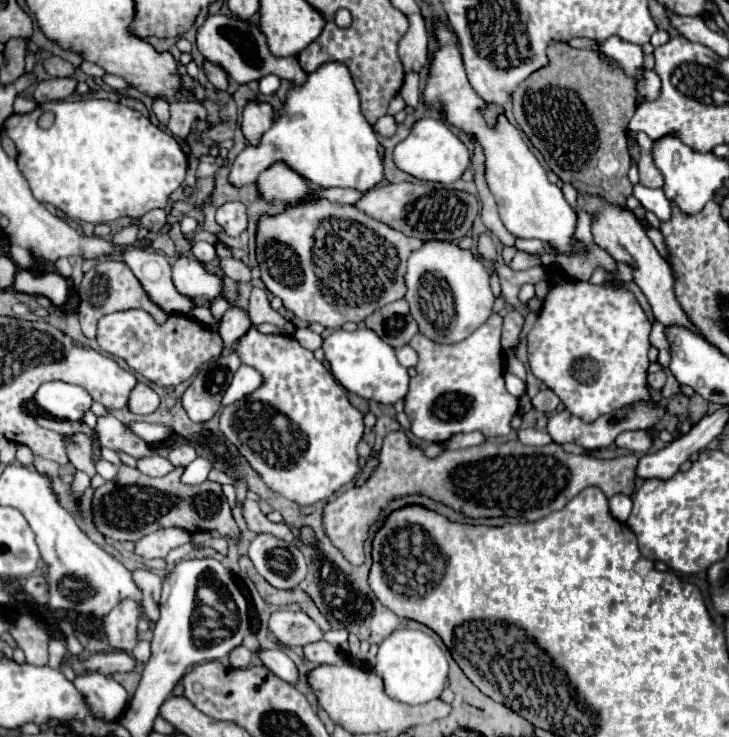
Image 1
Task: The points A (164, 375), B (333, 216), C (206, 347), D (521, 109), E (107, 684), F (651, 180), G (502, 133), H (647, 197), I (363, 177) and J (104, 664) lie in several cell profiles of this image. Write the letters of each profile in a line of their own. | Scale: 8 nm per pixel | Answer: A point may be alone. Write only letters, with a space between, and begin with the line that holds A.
A C
B
D
E
F
G
H
I
J

